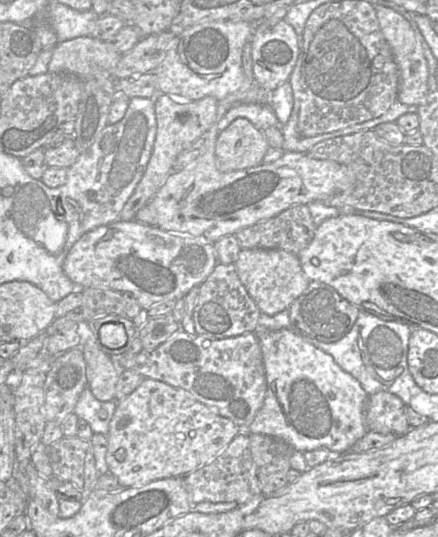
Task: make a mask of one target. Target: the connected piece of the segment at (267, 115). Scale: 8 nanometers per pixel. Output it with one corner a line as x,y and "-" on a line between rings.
237,104
219,121
219,131
225,130
237,118
246,118
261,131
270,126
280,125
270,104

